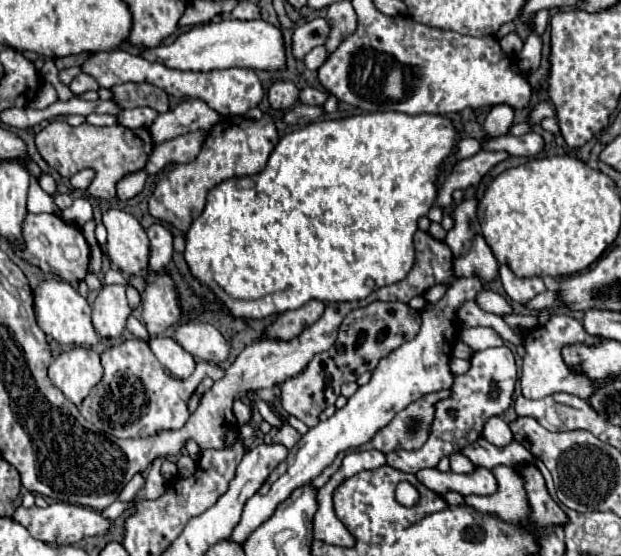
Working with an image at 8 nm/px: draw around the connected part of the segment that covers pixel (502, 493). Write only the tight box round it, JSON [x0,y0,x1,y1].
[465,466,531,526]

